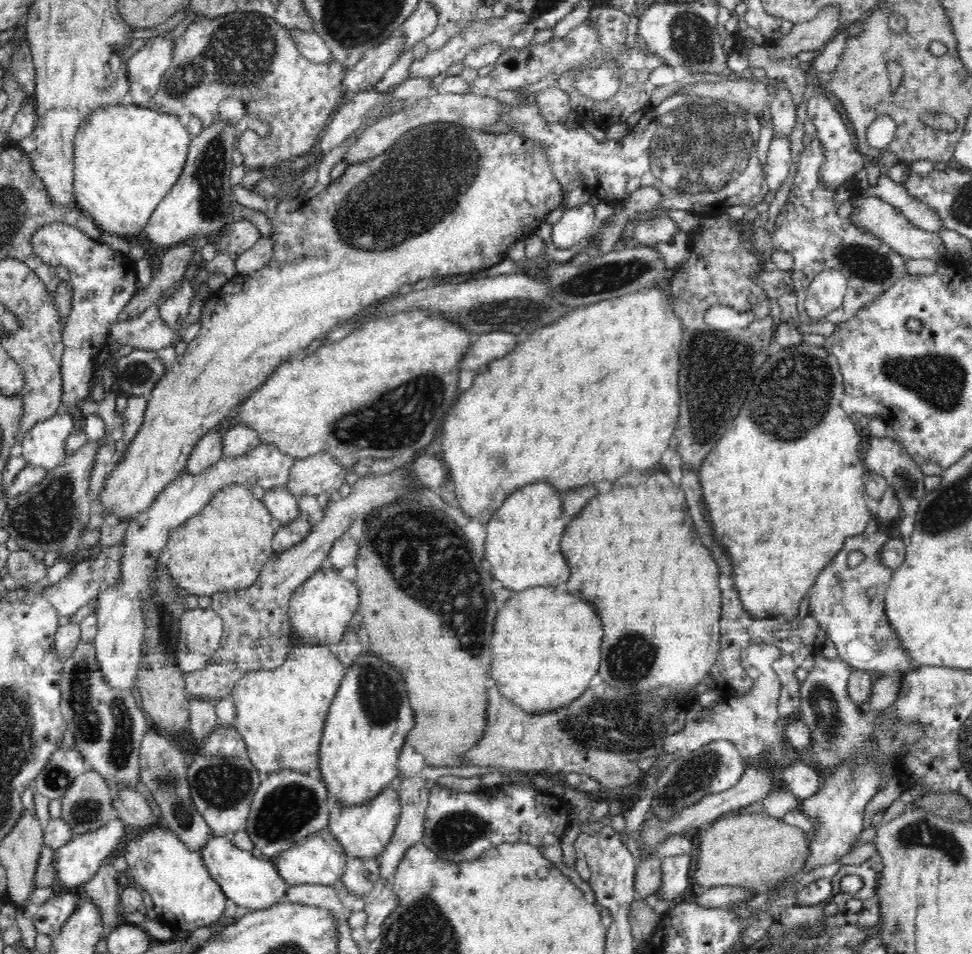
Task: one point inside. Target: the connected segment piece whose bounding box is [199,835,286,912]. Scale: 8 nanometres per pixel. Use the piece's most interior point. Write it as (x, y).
(251, 883)

